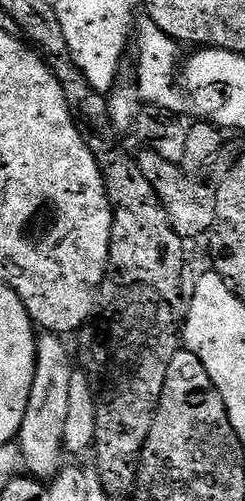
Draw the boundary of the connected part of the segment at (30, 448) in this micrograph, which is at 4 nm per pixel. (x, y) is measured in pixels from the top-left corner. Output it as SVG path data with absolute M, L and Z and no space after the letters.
M43 335L38 338L35 354L33 387L29 391L29 403L25 419L19 428L17 444L21 461L32 474L40 479L54 478L64 464L63 438L67 436L69 419L69 383L73 372L73 357L63 346L64 338L59 335Z

